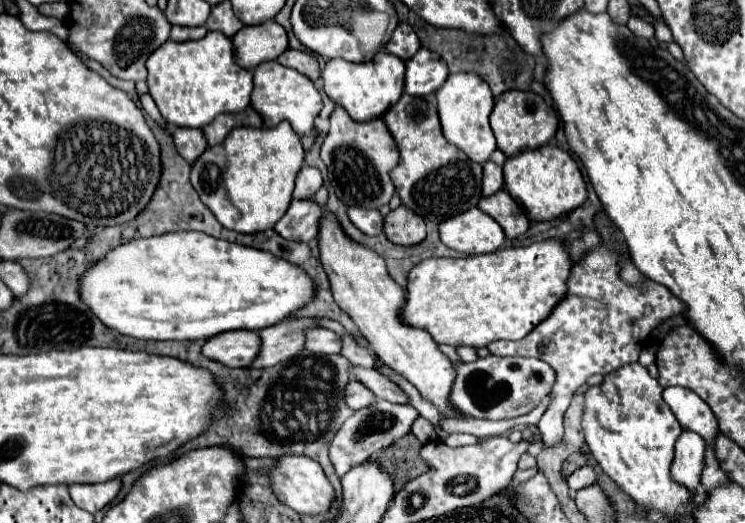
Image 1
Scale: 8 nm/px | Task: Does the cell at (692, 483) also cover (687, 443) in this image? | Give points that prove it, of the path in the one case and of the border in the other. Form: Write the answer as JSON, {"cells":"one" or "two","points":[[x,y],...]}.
{"cells":"one","points":[[697,451]]}

